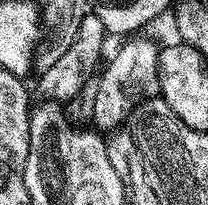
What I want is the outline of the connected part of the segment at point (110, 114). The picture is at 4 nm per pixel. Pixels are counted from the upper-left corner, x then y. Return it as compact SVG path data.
M133 36L125 42L117 50L117 55L109 62L109 67L105 71L100 71L99 77L96 79L99 86L99 92L96 93L95 112L92 125L98 131L113 130L116 126L121 126L130 121L133 117L133 110L139 103L145 101L146 98L155 98L161 92L161 75L157 72L157 59L159 57L159 46L156 46L149 38L137 38L141 36Z

